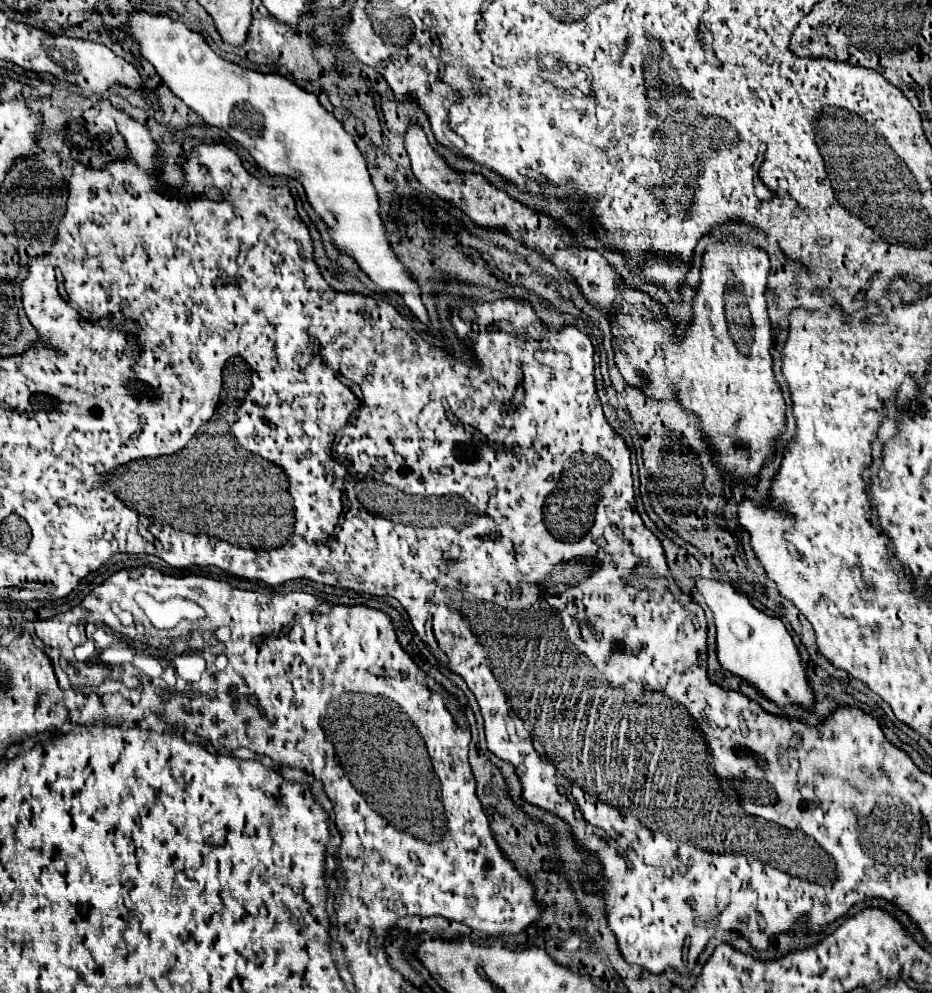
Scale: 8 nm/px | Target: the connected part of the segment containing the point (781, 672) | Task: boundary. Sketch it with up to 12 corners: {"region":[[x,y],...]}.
{"region":[[697,576],[717,660],[779,708],[815,692],[779,618]]}

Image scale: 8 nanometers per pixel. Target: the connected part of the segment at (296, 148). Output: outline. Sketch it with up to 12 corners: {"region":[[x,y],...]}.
{"region":[[169,16],[125,28],[157,74],[429,324],[367,162],[315,94]]}

